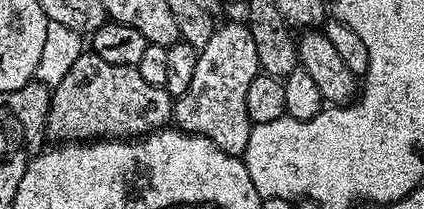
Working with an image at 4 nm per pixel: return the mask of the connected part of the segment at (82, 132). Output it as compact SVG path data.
M87 50L73 62L69 74L54 85L51 93L51 109L48 110L46 131L55 135L59 142L91 142L96 138L135 138L145 132L158 133L163 124L171 116L173 97L166 87L149 86L145 78L141 78L138 67L129 64L105 62L105 58L97 58L95 53Z

